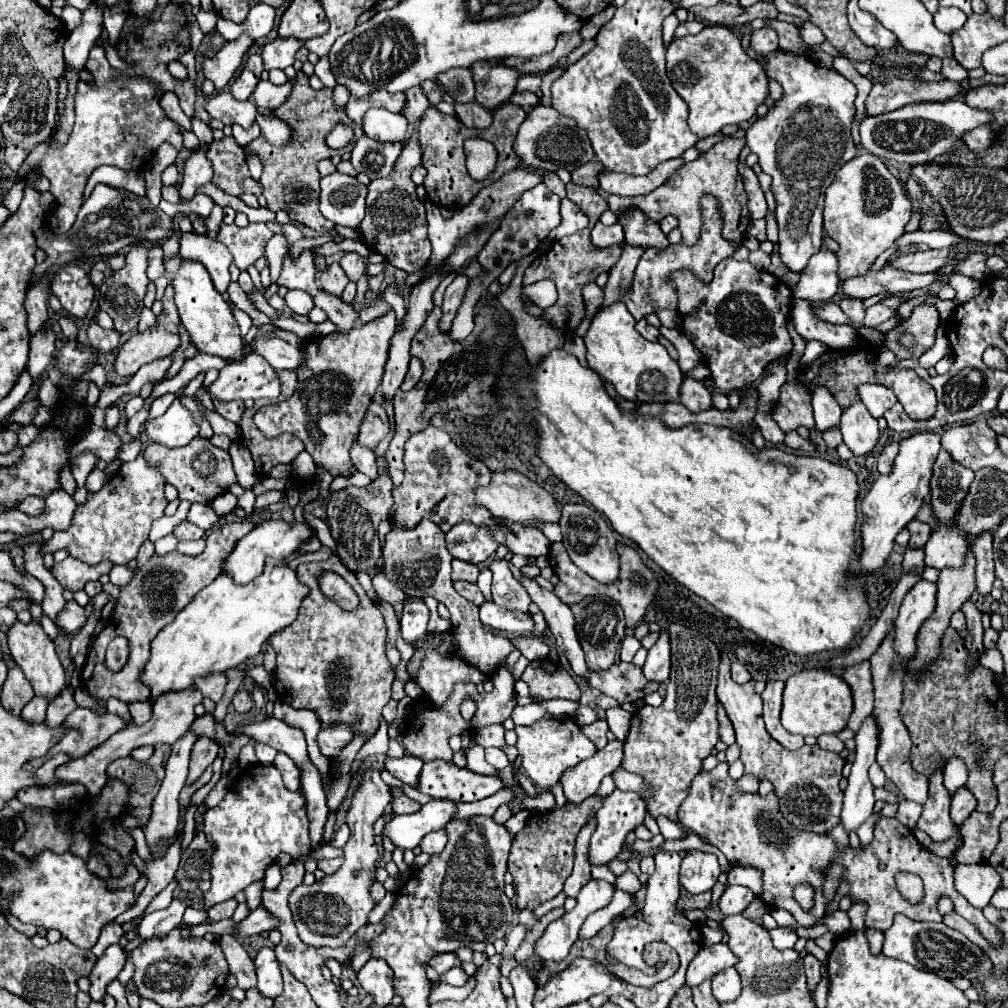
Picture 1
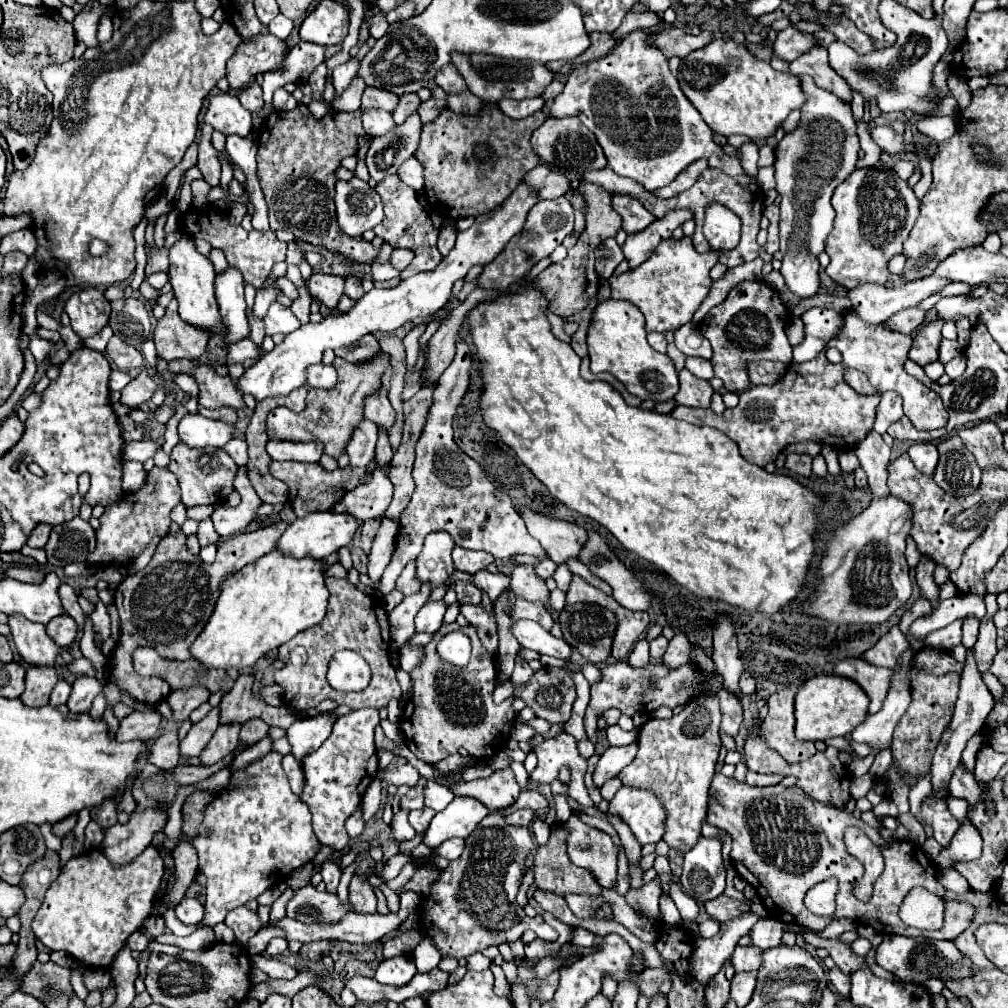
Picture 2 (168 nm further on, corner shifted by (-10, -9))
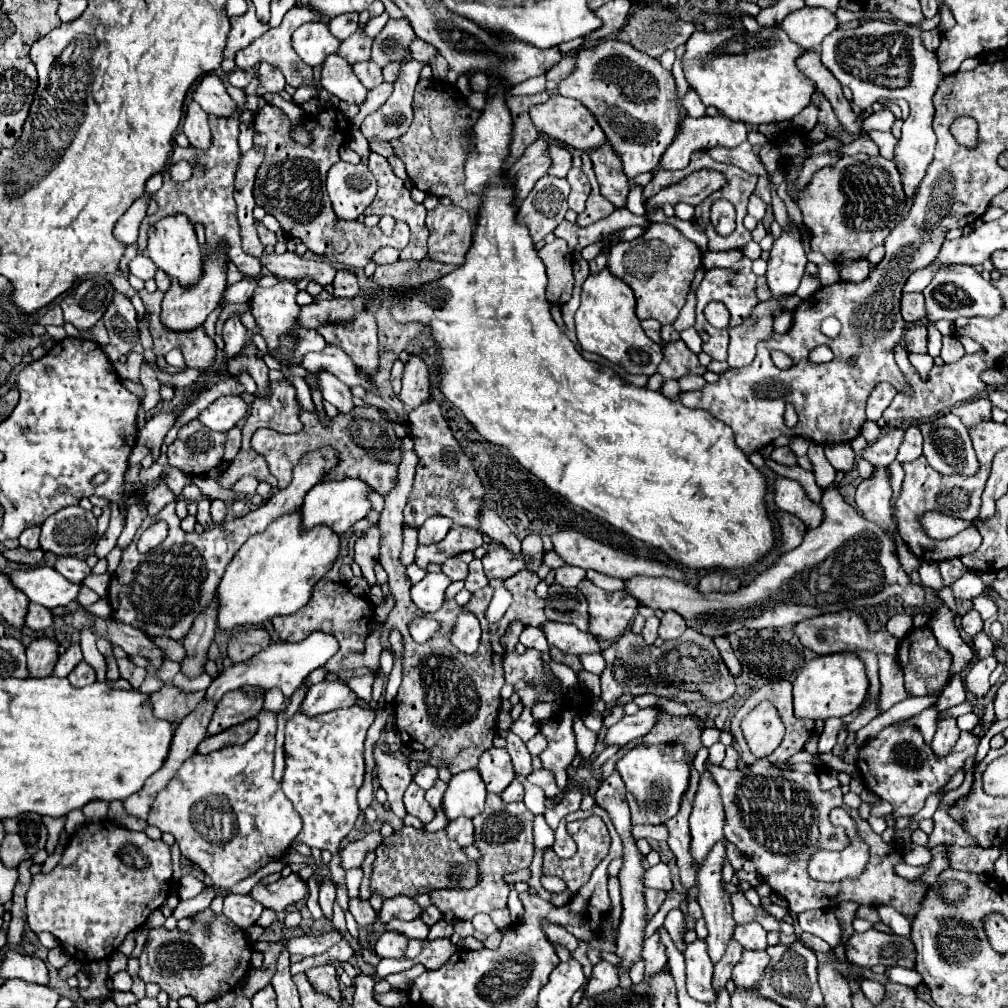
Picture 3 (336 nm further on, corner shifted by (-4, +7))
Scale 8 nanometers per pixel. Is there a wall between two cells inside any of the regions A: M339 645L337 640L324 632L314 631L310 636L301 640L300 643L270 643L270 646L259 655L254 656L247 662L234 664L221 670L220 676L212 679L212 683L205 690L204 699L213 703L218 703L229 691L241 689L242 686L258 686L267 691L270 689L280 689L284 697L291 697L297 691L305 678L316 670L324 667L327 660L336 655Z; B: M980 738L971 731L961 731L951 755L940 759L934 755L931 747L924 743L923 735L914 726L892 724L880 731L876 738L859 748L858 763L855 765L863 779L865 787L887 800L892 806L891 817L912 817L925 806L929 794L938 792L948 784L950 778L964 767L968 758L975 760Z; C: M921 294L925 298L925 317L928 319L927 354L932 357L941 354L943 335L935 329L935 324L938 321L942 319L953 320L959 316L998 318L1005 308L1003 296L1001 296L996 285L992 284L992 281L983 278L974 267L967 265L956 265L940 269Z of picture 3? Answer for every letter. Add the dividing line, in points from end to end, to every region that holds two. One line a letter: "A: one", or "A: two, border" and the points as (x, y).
A: one
B: one
C: one

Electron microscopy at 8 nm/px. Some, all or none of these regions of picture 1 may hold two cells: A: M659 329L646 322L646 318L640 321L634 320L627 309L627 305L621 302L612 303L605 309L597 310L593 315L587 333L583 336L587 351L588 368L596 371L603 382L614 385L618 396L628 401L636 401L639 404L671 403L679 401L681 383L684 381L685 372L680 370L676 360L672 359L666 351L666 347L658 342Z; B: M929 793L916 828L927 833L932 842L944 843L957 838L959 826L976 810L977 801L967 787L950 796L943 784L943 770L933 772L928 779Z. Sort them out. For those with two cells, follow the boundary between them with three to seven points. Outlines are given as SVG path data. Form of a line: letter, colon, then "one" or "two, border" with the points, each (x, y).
A: two, border (637, 321), (634, 327), (646, 339), (657, 341)
B: two, border (951, 796), (948, 810), (949, 817), (958, 826)

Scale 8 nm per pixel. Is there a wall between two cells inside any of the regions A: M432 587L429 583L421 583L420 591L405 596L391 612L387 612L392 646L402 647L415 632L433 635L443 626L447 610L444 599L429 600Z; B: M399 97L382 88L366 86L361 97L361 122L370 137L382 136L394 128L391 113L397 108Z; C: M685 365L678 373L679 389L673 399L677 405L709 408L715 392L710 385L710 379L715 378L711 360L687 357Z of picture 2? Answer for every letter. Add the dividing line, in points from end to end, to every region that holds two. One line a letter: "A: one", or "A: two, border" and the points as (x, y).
A: two, border (429, 600), (419, 608), (414, 616), (414, 628), (416, 631)
B: two, border (361, 108), (381, 108), (390, 113)
C: two, border (685, 367), (698, 377), (709, 381)

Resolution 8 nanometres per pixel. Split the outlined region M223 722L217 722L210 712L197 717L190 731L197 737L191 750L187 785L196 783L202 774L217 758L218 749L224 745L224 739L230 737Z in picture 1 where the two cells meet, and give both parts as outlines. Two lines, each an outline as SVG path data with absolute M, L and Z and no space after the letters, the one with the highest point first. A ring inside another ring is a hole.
M210 712L202 717L197 717L190 731L197 737L207 737L207 739L216 740L220 746L224 745L224 739L230 737L230 733L226 731L223 722L217 722Z
M207 737L197 738L191 750L187 785L196 783L202 777L202 774L217 758L220 747L216 740L207 739Z

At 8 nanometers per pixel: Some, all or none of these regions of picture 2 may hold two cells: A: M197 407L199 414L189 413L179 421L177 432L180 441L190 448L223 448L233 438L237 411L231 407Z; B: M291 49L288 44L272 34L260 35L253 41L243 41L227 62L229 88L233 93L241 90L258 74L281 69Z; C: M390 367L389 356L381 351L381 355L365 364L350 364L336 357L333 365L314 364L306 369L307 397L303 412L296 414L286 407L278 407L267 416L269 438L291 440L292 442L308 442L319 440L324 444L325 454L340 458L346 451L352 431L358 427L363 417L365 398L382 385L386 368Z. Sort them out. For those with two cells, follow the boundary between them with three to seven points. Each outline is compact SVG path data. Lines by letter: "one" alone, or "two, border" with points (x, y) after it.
A: two, border (199, 414), (212, 419), (222, 419), (233, 423)
B: one
C: two, border (333, 365), (336, 373), (336, 382), (332, 387), (314, 388), (307, 386)

